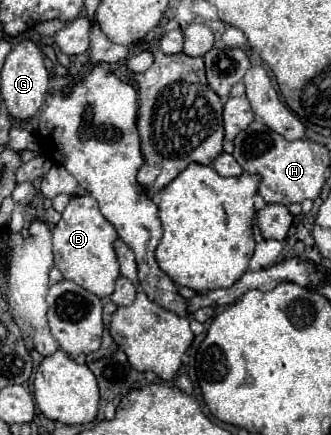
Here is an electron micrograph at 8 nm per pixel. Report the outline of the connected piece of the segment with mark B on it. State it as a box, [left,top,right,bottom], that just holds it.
[53,195,119,297]

